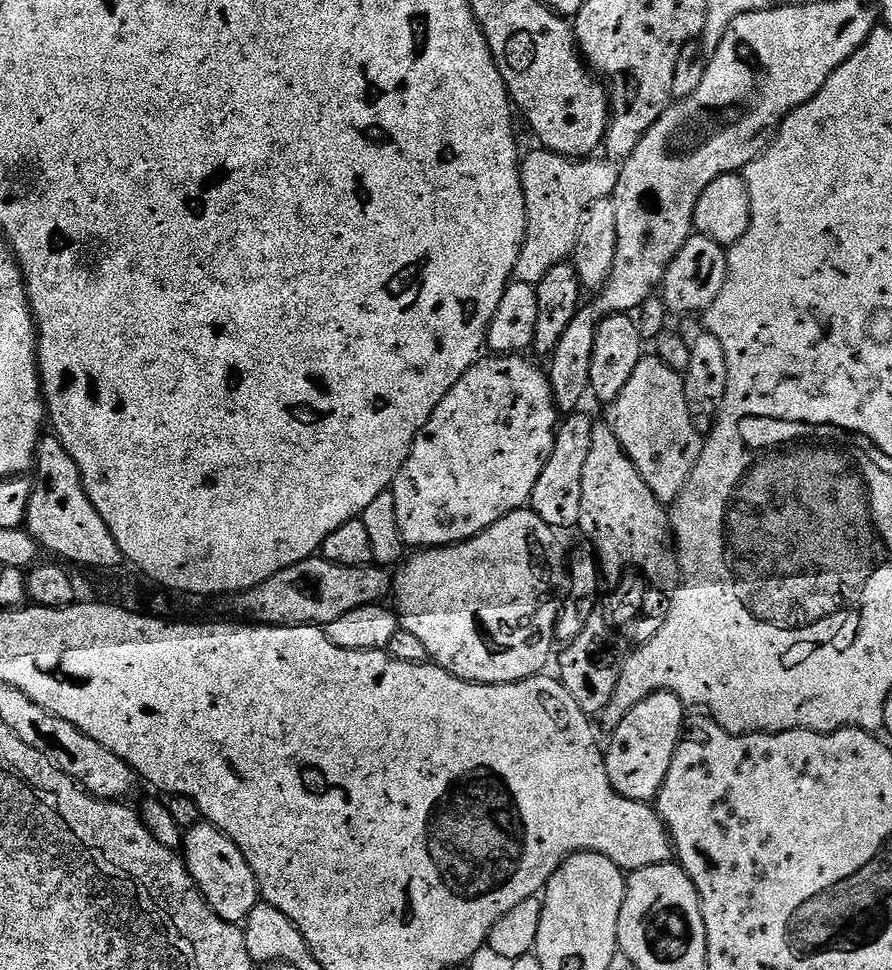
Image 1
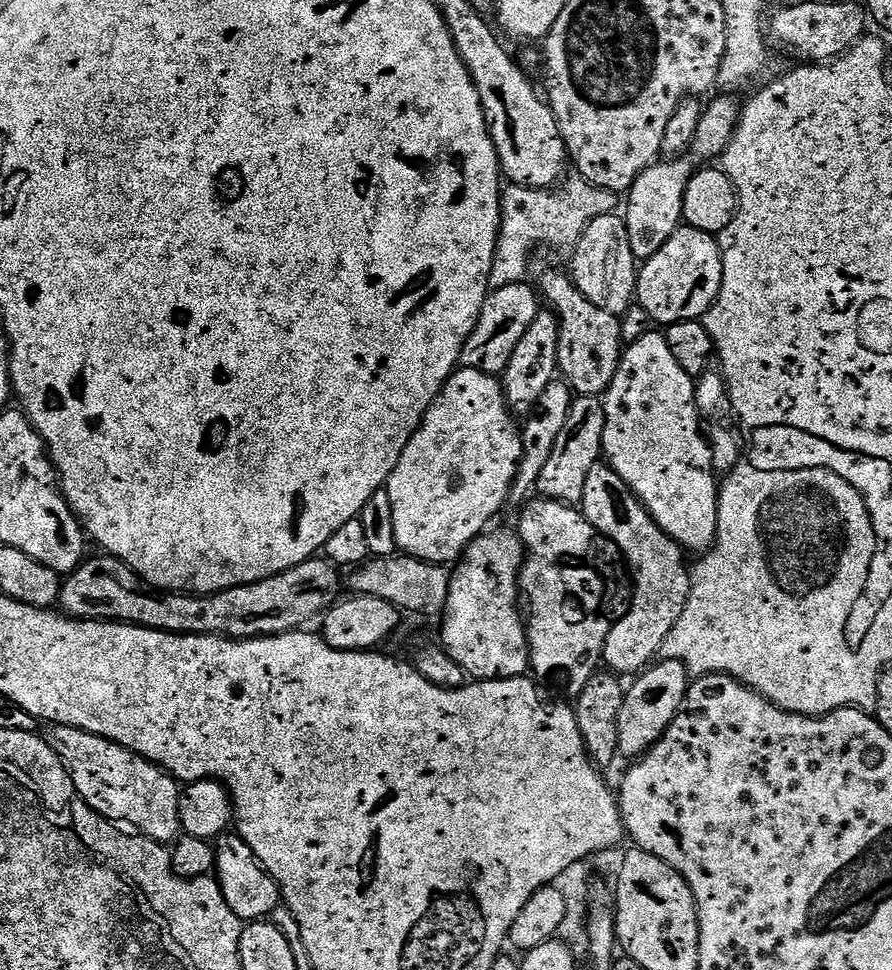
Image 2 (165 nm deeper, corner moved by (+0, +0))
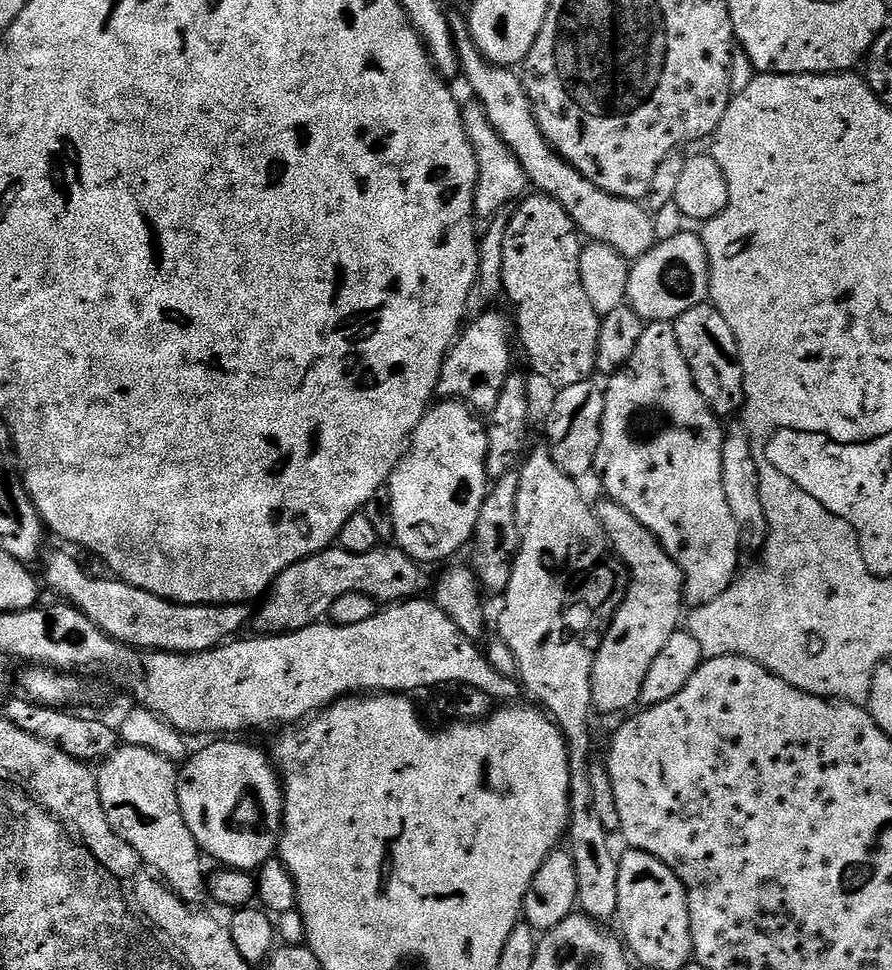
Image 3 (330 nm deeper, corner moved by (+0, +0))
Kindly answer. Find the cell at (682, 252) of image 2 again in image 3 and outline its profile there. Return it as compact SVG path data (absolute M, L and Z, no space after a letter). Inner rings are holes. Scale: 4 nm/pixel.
M676 232L673 236L661 239L650 251L631 261L626 304L641 316L642 320L653 324L667 320L674 322L686 310L705 303L708 295L708 255L703 239L692 232Z

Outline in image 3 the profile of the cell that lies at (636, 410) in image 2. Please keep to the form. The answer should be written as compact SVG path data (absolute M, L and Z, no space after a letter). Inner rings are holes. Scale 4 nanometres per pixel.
M667 320L653 324L645 323L644 332L634 347L633 356L607 382L609 384L606 384L604 388L602 442L598 446L595 467L595 471L600 472L600 480L604 483L605 490L608 491L605 492L607 499L617 500L622 506L626 506L626 510L630 510L630 514L634 514L634 518L638 518L638 522L642 522L642 526L646 526L646 530L650 530L656 535L658 542L666 550L666 554L670 554L670 558L674 558L678 570L682 570L684 575L684 598L687 607L694 609L706 606L710 602L714 602L714 598L721 596L736 579L742 568L742 563L740 564L742 549L738 534L738 522L734 522L734 514L726 502L726 490L722 490L724 481L722 478L722 446L724 445L725 429L712 407L706 402L706 398L702 398L702 394L690 374L690 366L686 366L682 346L678 346L675 323Z

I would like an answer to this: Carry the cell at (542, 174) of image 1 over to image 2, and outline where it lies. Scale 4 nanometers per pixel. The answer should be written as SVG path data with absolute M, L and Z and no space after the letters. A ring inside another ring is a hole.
M579 174L570 176L551 188L508 184L503 189L500 197L500 241L496 247L494 266L490 270L489 289L525 283L529 279L528 267L532 264L532 255L539 248L557 248L560 252L571 253L590 222L600 215L617 211L617 193L594 186Z

